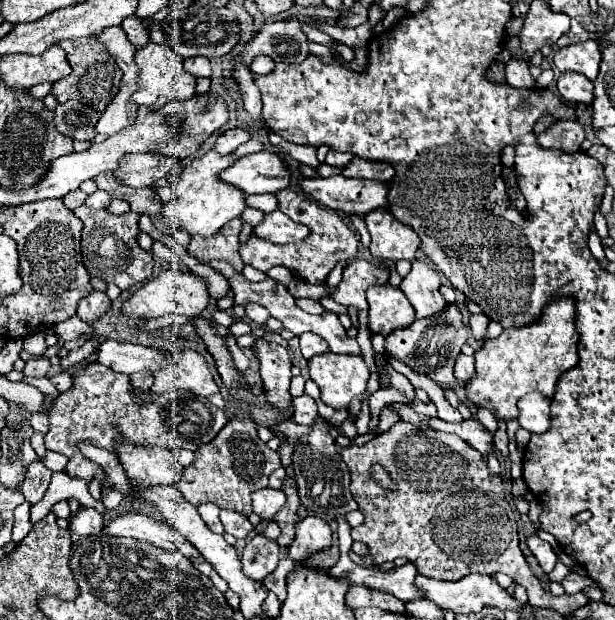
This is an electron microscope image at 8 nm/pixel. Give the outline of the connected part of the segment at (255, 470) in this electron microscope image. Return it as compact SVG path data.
M229 392L229 404L237 408L235 416L229 420L227 426L221 428L221 432L209 442L199 446L195 452L195 462L185 468L183 478L179 482L179 490L183 496L197 504L213 502L219 508L235 510L243 516L249 516L251 510L251 494L255 490L267 488L267 478L273 470L281 466L279 454L273 452L263 440L257 436L255 420L249 416L251 408L245 404L243 398L237 398L235 392Z

